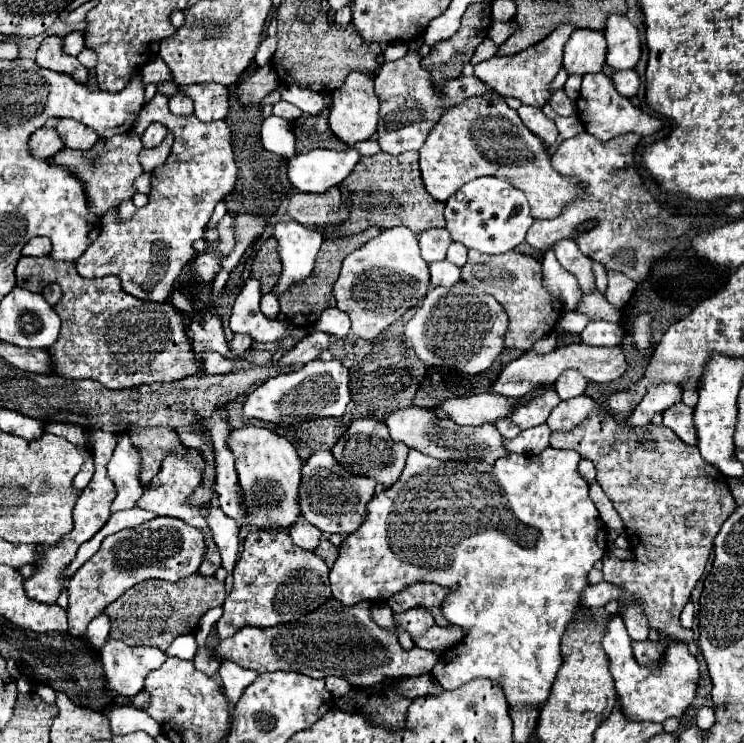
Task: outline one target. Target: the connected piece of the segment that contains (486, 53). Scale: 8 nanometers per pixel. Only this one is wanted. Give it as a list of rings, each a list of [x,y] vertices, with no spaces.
[[[485,38],[485,42],[481,42],[481,46],[477,46],[477,50],[475,50],[475,54],[471,58],[471,66],[477,66],[477,64],[489,60],[495,54],[497,54],[497,46],[489,38]]]

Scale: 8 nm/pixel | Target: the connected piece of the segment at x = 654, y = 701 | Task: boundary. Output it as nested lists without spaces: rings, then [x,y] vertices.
[[[617,616],[609,618],[607,634],[603,638],[603,648],[611,662],[611,674],[615,678],[615,690],[621,698],[623,712],[631,720],[665,722],[671,716],[683,716],[685,708],[694,701],[699,679],[699,664],[689,652],[685,642],[673,642],[665,658],[655,668],[643,668],[631,654],[631,638],[625,630],[623,620]]]

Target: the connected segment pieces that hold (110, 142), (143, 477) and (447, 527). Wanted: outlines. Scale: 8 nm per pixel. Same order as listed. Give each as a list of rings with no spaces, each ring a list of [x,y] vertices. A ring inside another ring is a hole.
[[[129,132],[129,134],[117,134],[113,138],[103,138],[99,140],[91,150],[61,150],[61,154],[53,156],[53,162],[67,166],[71,172],[75,172],[87,186],[87,196],[89,196],[89,206],[97,216],[103,216],[109,208],[117,208],[123,200],[131,200],[135,194],[133,180],[143,174],[143,168],[137,160],[143,144],[139,134]]]
[[[129,430],[131,444],[139,450],[141,454],[141,472],[139,480],[143,486],[151,482],[151,478],[161,470],[163,458],[167,454],[177,454],[177,456],[187,456],[187,448],[179,442],[177,434],[173,430]]]
[[[545,448],[541,454],[537,456],[521,456],[521,454],[507,454],[501,456],[495,464],[487,464],[487,462],[479,462],[479,460],[469,460],[469,462],[443,462],[443,460],[435,460],[431,456],[425,456],[417,450],[411,450],[407,456],[407,464],[403,468],[403,474],[399,476],[399,480],[385,488],[383,492],[375,494],[375,498],[369,502],[369,514],[365,518],[365,522],[359,526],[357,532],[349,534],[341,546],[339,546],[339,556],[335,560],[335,566],[331,568],[331,590],[333,590],[333,598],[339,600],[345,606],[355,606],[359,602],[387,602],[391,596],[395,596],[397,592],[405,590],[411,584],[417,582],[427,582],[427,584],[439,584],[443,588],[451,588],[451,594],[445,596],[443,604],[441,604],[441,614],[461,626],[467,632],[467,640],[455,644],[453,648],[449,648],[447,652],[443,652],[439,656],[439,662],[435,664],[435,668],[431,670],[433,678],[445,688],[445,690],[455,690],[457,686],[475,680],[475,678],[491,678],[501,682],[501,688],[507,694],[507,702],[509,706],[521,706],[525,702],[533,704],[533,706],[543,706],[551,684],[555,680],[555,674],[561,666],[561,654],[559,654],[559,640],[565,632],[567,622],[575,616],[575,612],[581,608],[579,606],[579,598],[581,598],[581,590],[587,586],[587,572],[593,568],[595,562],[603,560],[605,552],[607,552],[607,528],[601,524],[599,512],[593,504],[593,500],[589,498],[589,486],[587,480],[583,480],[577,472],[577,464],[579,464],[579,454],[573,450],[557,450],[557,448]]]

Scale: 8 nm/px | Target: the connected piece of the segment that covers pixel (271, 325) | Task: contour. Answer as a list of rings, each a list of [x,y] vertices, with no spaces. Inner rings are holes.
[[[247,278],[239,296],[235,298],[229,326],[235,334],[249,334],[255,342],[275,342],[275,338],[285,338],[285,334],[293,334],[297,342],[305,338],[307,330],[297,330],[297,326],[289,326],[285,318],[269,320],[263,316],[259,308],[261,300],[261,280]]]

